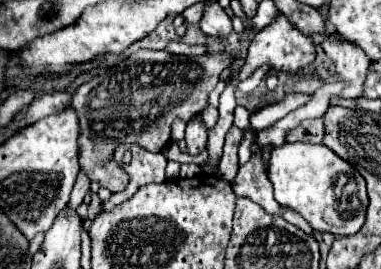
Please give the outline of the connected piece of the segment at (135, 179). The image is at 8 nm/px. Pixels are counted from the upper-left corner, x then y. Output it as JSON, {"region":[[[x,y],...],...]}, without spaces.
{"region":[[[122,144],[115,149],[113,159],[117,163],[123,163],[125,151],[131,151],[131,161],[127,165],[123,165],[125,173],[129,175],[129,183],[121,193],[113,193],[105,201],[105,211],[113,209],[113,205],[117,205],[121,201],[127,201],[129,197],[133,197],[133,193],[139,187],[149,185],[149,183],[163,183],[165,181],[165,167],[167,167],[165,155],[149,153],[149,151],[145,151],[135,144]]]}

